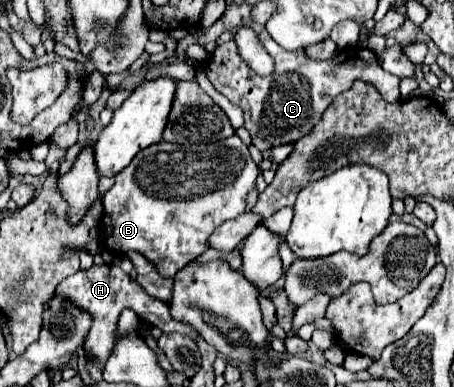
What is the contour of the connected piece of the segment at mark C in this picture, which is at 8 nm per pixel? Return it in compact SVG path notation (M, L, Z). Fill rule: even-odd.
M266 31L260 33L260 41L268 55L274 59L272 77L260 77L258 73L254 73L238 55L234 41L218 45L216 51L210 53L210 57L204 63L200 63L200 69L206 73L208 81L216 87L216 91L226 95L234 105L244 109L244 127L250 131L252 145L260 151L284 143L296 143L310 131L310 127L318 123L332 99L338 93L348 91L352 83L358 79L376 85L376 91L382 95L384 101L400 101L400 79L386 73L380 67L376 53L366 47L340 51L338 55L326 61L312 61L304 51L288 53L286 49L280 49L280 45L276 45L276 41L272 41L272 37Z

